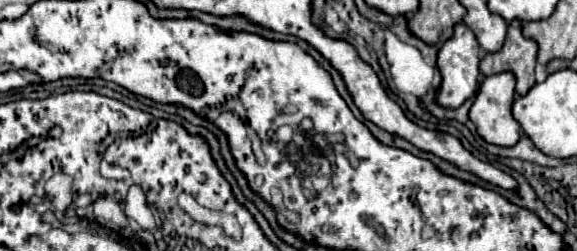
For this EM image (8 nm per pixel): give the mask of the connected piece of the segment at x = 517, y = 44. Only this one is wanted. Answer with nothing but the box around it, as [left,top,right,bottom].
[481,20,537,94]

